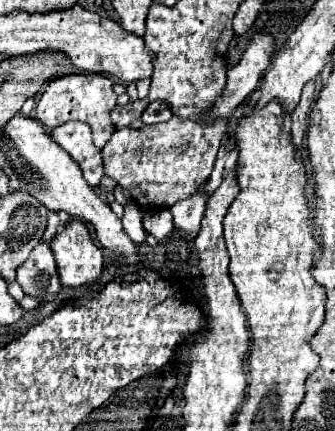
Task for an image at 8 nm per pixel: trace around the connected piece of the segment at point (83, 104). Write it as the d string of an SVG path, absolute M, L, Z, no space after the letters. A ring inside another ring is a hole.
M71 73L71 75L59 77L59 79L53 79L45 87L45 91L35 107L35 117L49 129L59 127L69 119L83 121L93 131L95 147L103 149L115 131L115 125L111 123L111 117L109 117L109 113L115 105L117 105L117 95L113 91L111 79L107 79L105 75L95 75L95 73Z

